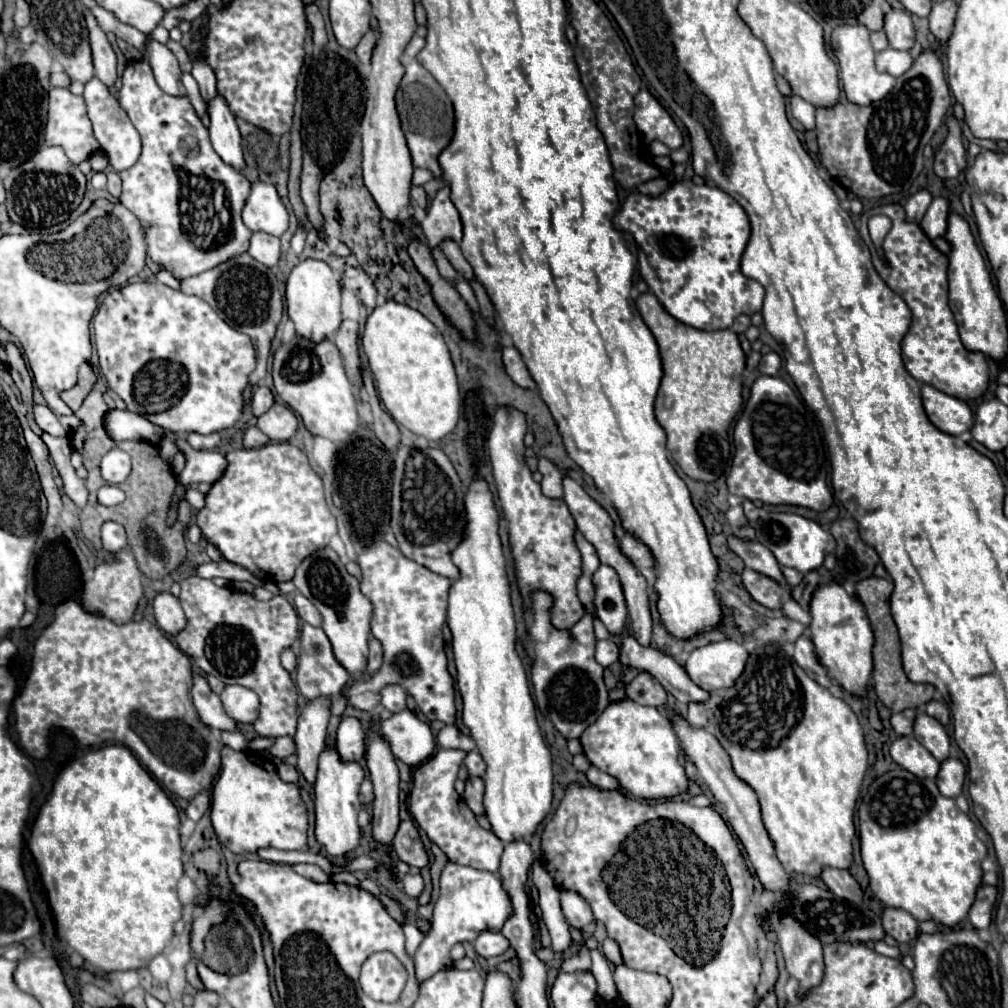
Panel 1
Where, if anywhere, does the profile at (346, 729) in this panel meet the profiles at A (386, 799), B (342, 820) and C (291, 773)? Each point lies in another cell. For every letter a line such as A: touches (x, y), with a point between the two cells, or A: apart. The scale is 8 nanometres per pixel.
A: touches (366, 745)
B: touches (341, 757)
C: apart

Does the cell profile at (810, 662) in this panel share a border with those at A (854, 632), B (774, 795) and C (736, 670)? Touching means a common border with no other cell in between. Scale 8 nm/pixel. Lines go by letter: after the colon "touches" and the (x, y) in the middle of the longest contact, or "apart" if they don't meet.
A: touches (818, 660)
B: touches (809, 675)
C: apart

